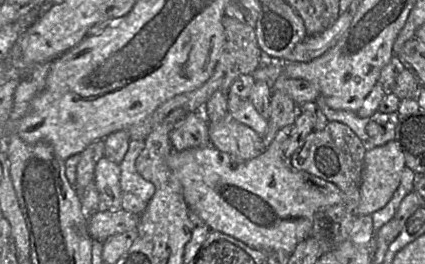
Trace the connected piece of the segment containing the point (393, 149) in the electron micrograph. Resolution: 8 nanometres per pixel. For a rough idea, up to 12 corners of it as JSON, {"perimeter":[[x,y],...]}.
{"perimeter":[[397,141],[367,151],[357,215],[385,207],[405,156]]}

